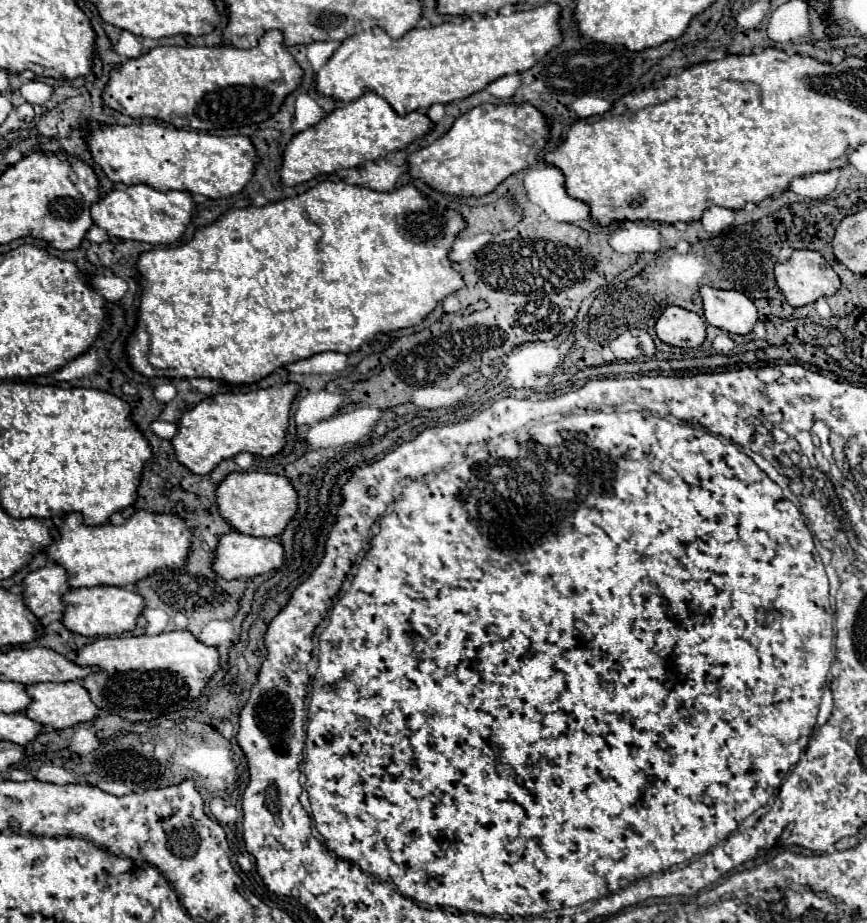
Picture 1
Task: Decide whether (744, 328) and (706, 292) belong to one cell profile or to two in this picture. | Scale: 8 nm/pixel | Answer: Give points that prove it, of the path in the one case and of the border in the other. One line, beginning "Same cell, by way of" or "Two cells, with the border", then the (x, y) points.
Same cell, by way of (724, 309)

